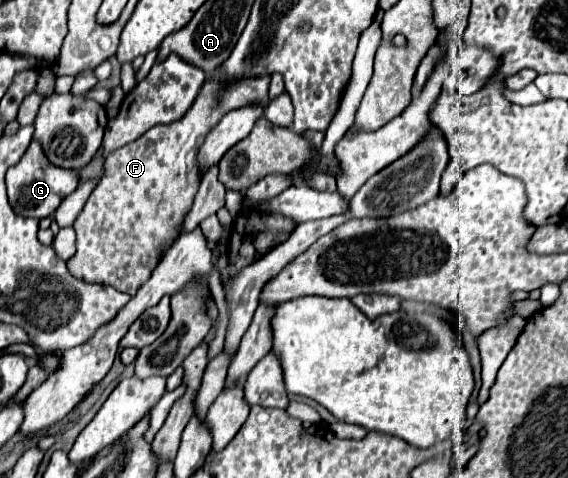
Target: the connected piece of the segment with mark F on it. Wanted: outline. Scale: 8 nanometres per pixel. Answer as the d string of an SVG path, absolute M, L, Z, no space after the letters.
M269 76L239 78L233 82L225 82L225 86L209 78L203 84L193 106L187 110L187 114L183 114L183 118L171 124L157 124L129 146L111 152L105 158L103 174L95 190L91 192L85 208L81 210L81 214L73 224L77 232L77 252L67 260L67 270L79 280L93 284L107 284L135 296L141 284L149 280L153 268L159 264L167 244L175 240L175 236L179 236L181 220L185 220L185 214L193 204L193 198L201 182L201 166L197 166L197 146L201 146L209 128L213 128L231 108L241 108L251 102L267 106L269 102L267 88L269 88Z

